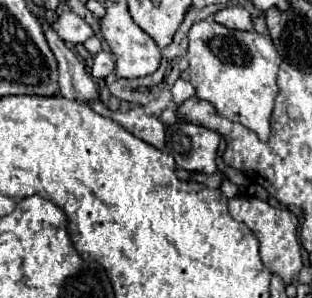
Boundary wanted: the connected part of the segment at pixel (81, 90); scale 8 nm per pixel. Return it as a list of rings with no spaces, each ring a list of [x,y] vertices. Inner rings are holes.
[[[41,23],[47,43],[57,59],[57,69],[59,69],[59,93],[67,99],[77,99],[81,103],[87,103],[89,99],[99,97],[99,87],[97,83],[87,77],[83,61],[73,53],[57,35],[53,35],[51,25]]]

